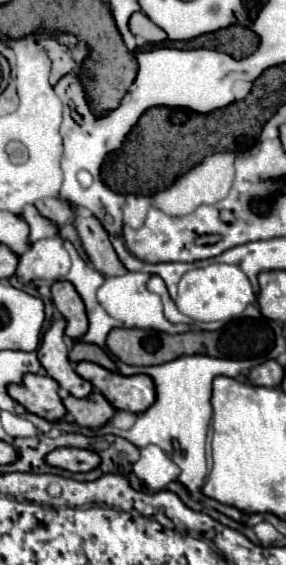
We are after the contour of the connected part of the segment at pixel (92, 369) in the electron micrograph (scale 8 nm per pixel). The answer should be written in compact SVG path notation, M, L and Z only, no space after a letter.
M82 361L76 365L76 373L90 381L112 403L114 409L144 413L156 401L156 387L148 375L120 375L112 373L96 363Z

